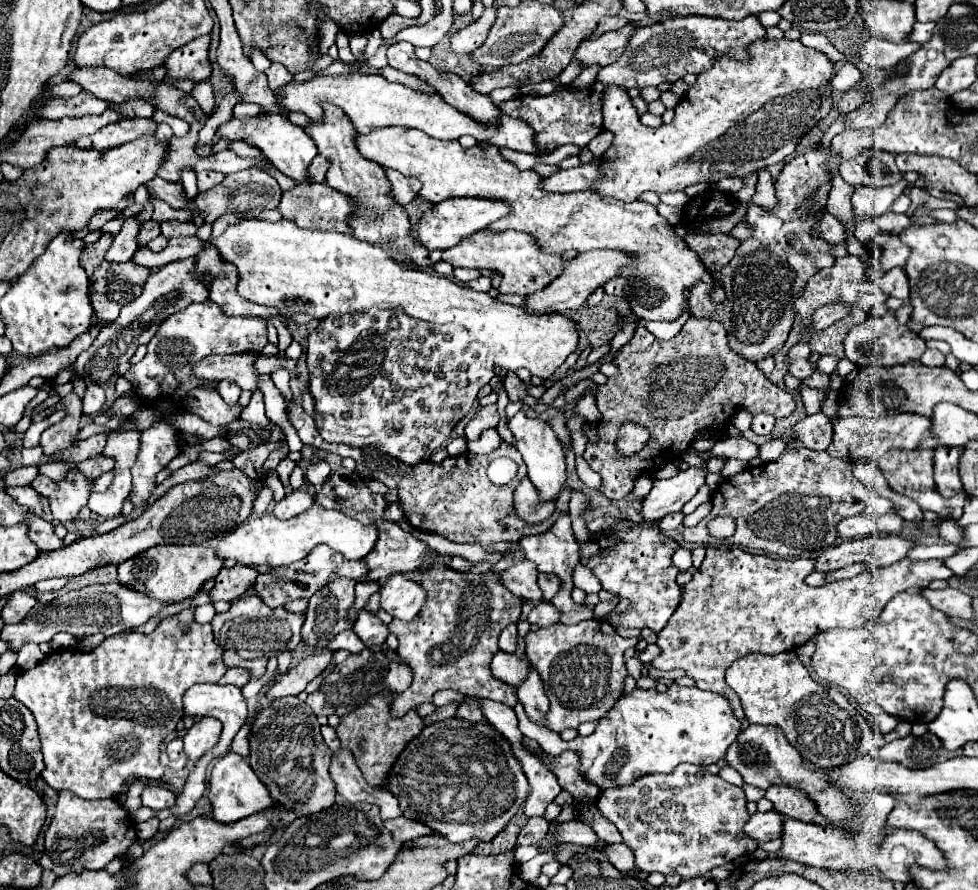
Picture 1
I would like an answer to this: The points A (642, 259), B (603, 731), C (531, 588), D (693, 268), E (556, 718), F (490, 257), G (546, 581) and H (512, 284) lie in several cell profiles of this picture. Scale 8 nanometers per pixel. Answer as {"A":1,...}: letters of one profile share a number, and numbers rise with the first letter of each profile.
{"A":1,"B":2,"C":3,"D":1,"E":4,"F":5,"G":6,"H":5}

